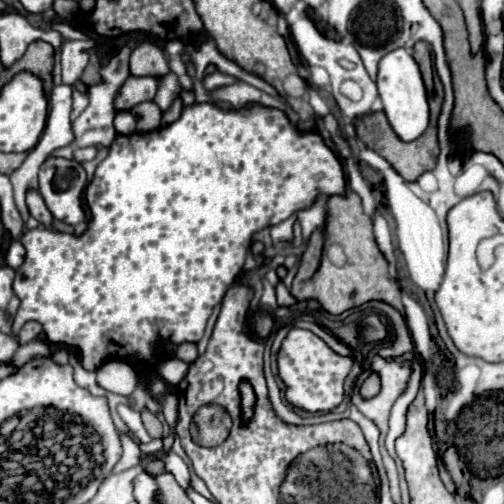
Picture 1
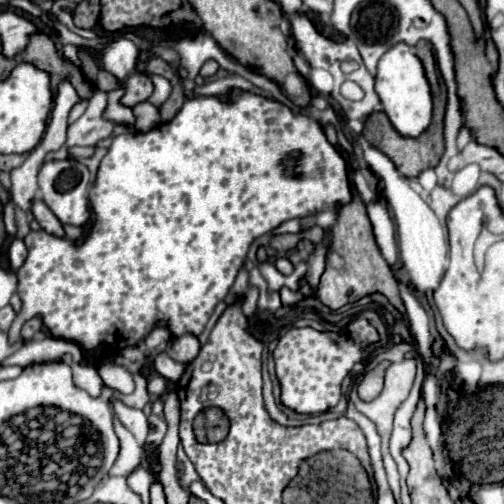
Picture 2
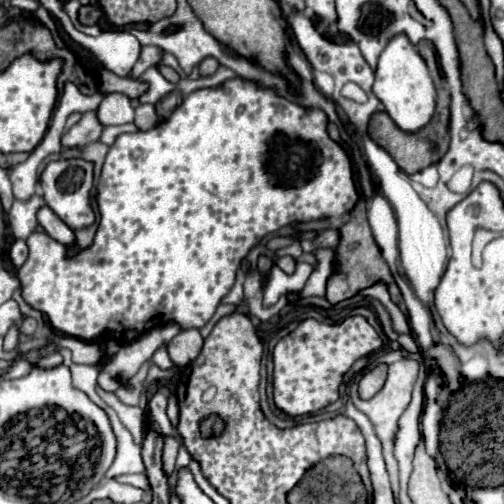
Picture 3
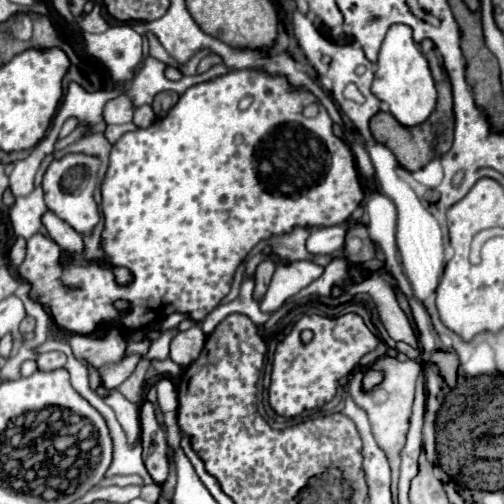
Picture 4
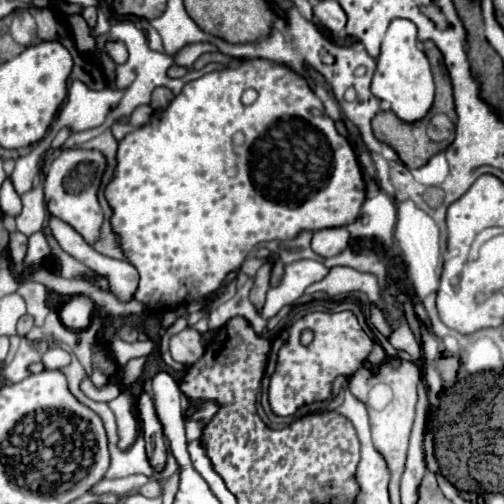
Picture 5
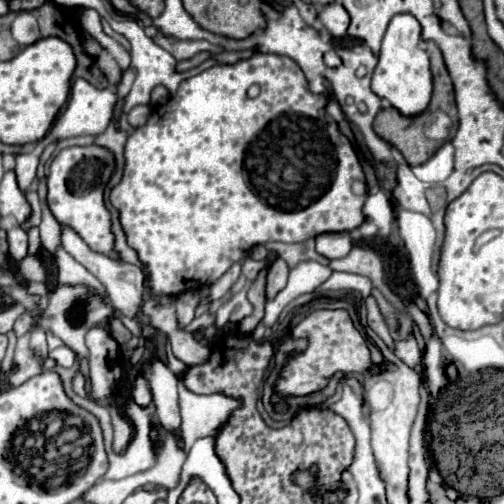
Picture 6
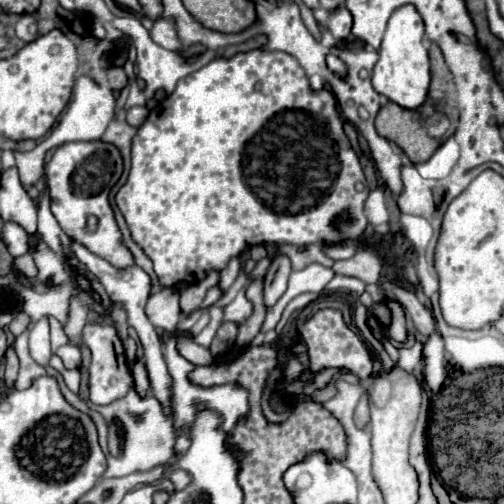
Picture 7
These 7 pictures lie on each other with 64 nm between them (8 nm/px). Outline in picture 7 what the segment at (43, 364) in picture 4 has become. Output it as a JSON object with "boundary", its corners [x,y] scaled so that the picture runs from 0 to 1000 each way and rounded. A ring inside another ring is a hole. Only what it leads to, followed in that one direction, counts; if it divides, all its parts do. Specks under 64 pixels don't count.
{"boundary":[[[131,683],[131,687],[119,687],[111,694],[111,702],[123,710],[127,726],[131,730],[159,730],[163,722],[163,710],[159,710],[159,690],[147,687],[147,683]]]}

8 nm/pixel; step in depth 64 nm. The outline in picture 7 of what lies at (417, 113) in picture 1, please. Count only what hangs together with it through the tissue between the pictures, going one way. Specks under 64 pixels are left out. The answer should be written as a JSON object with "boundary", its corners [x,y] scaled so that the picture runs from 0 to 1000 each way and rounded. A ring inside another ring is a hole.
{"boundary":[[[802,8],[782,20],[782,28],[770,40],[750,107],[754,115],[738,147],[738,167],[746,183],[762,187],[770,198],[794,206],[798,214],[817,218],[829,214],[849,187],[853,131],[849,131],[849,95],[841,87],[841,44],[821,8]]]}

